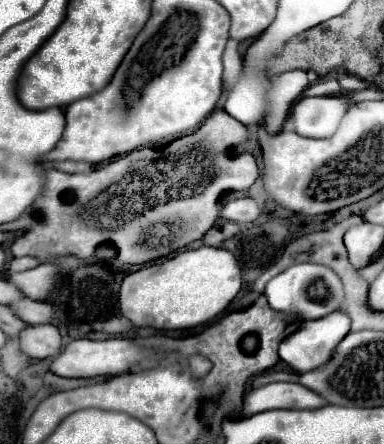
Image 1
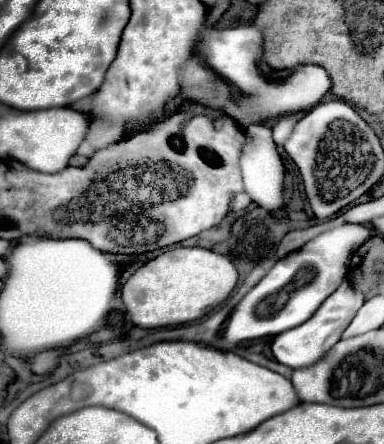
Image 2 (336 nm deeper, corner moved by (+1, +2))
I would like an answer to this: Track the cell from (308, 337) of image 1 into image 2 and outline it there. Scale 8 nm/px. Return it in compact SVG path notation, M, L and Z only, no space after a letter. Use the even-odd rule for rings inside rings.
M344 278L344 282L338 286L338 290L324 300L324 304L314 312L314 316L308 322L296 326L296 328L290 328L286 332L280 332L272 340L274 358L280 364L286 364L286 366L290 366L294 370L312 366L314 362L318 362L340 340L342 332L348 328L348 324L352 322L354 314L362 306L362 302L364 302L364 296L362 296L360 288L354 286L348 278Z

